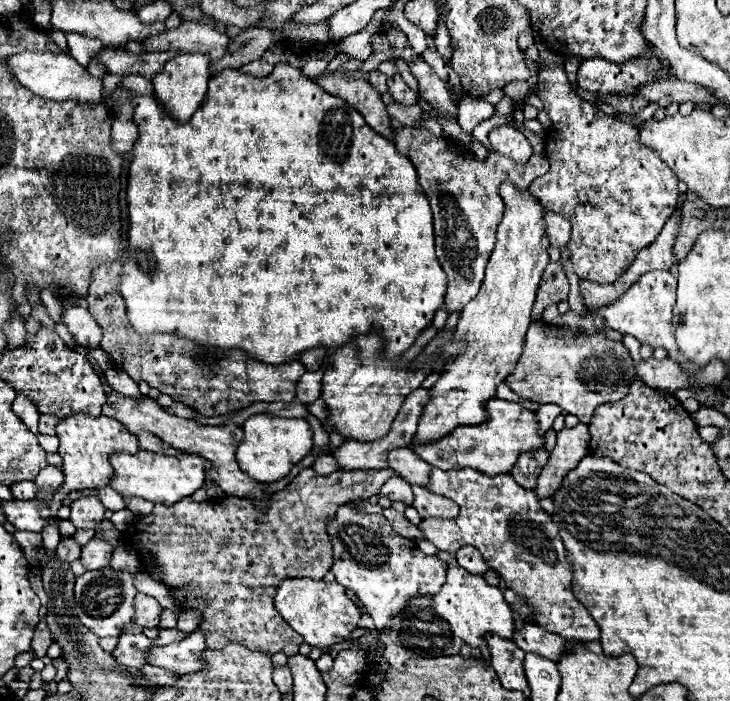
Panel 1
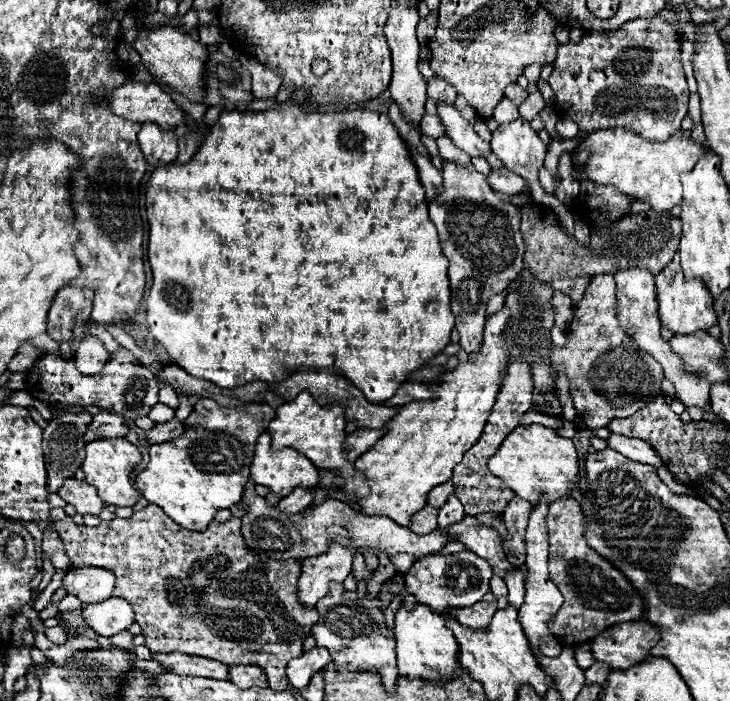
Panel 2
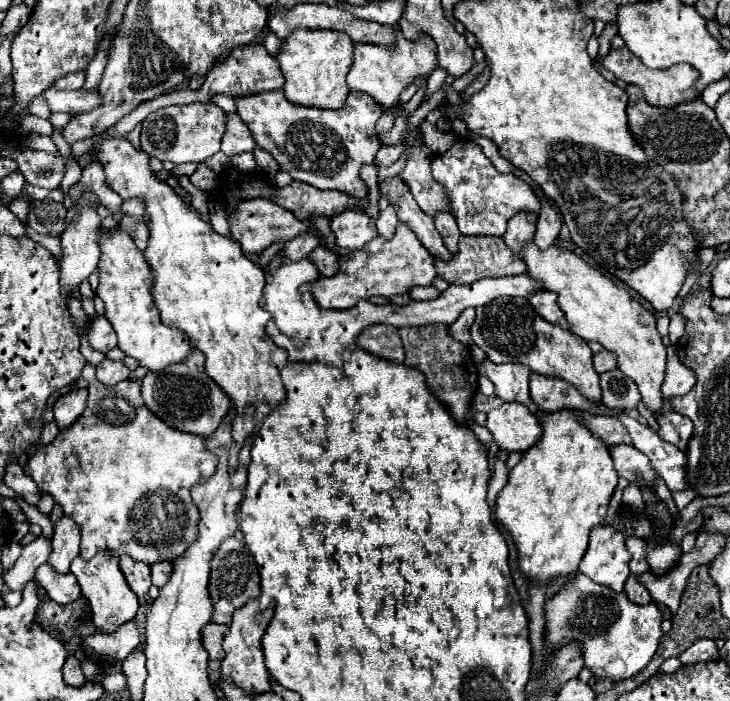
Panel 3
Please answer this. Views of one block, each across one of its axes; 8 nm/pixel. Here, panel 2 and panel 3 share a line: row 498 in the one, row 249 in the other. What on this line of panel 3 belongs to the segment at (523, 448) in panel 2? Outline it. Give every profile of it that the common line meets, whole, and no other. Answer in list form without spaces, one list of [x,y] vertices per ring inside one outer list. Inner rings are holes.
[[[528,242],[524,244],[522,258],[532,278],[540,280],[544,290],[558,294],[558,304],[566,314],[570,330],[586,342],[596,340],[606,350],[614,352],[618,368],[636,382],[642,402],[652,410],[654,416],[660,416],[664,400],[660,386],[666,370],[666,346],[656,330],[656,316],[634,300],[626,288],[616,286],[610,278],[588,266],[574,252],[558,250],[556,246],[550,246],[542,252],[534,242]]]

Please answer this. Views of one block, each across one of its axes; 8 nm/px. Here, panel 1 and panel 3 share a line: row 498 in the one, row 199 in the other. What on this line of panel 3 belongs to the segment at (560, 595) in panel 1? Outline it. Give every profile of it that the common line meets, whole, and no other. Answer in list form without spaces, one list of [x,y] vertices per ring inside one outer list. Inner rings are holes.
[[[456,140],[446,154],[436,154],[432,158],[432,176],[450,194],[454,216],[464,236],[502,236],[516,212],[540,212],[540,200],[532,188],[514,174],[498,172],[472,140]]]

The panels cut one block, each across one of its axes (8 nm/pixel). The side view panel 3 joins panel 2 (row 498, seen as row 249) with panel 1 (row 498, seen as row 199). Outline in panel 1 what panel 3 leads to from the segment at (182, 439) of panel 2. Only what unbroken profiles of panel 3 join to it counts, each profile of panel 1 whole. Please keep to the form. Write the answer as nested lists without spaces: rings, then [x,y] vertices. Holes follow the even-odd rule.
[[[138,450],[136,454],[128,452],[114,452],[110,454],[110,464],[114,468],[112,478],[108,480],[108,486],[116,490],[124,500],[130,496],[154,502],[154,504],[168,504],[192,496],[206,478],[206,460],[200,456],[180,454],[180,456],[162,456],[146,450]]]

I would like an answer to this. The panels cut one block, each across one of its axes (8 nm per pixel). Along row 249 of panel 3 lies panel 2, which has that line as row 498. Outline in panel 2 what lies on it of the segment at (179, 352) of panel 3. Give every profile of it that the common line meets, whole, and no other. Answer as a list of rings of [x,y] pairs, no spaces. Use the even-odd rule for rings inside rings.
[[[102,438],[86,444],[86,458],[82,460],[82,470],[86,482],[96,488],[98,496],[110,506],[134,506],[138,502],[138,492],[130,484],[130,472],[136,464],[142,462],[138,446],[126,438]]]

